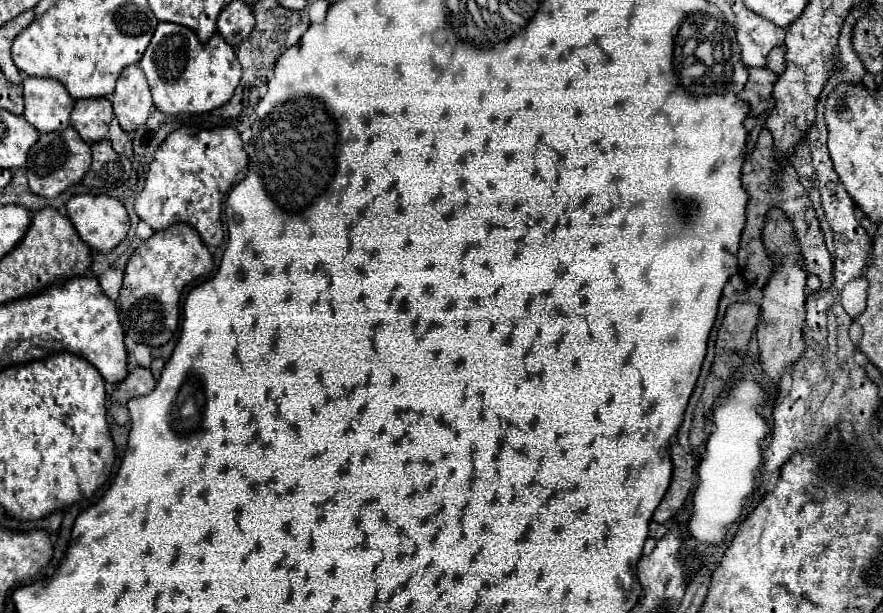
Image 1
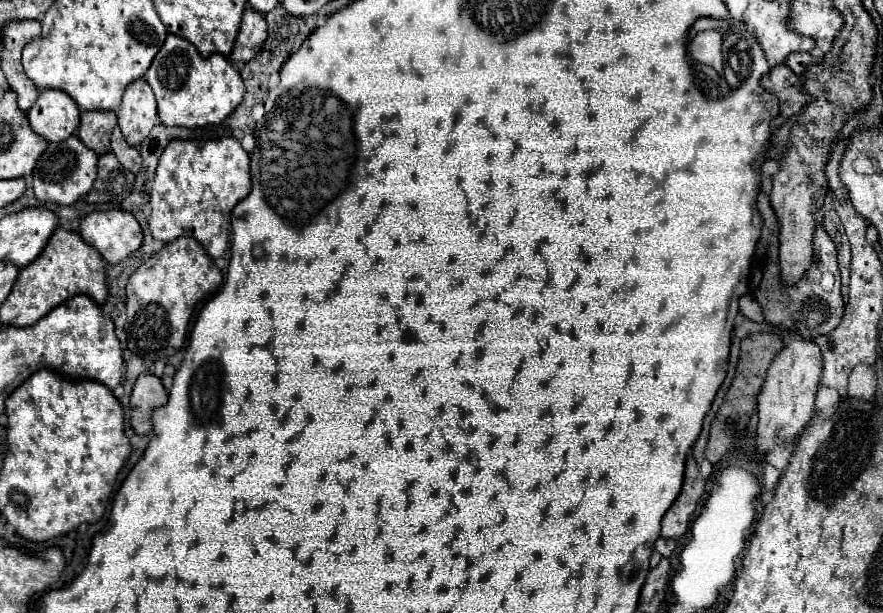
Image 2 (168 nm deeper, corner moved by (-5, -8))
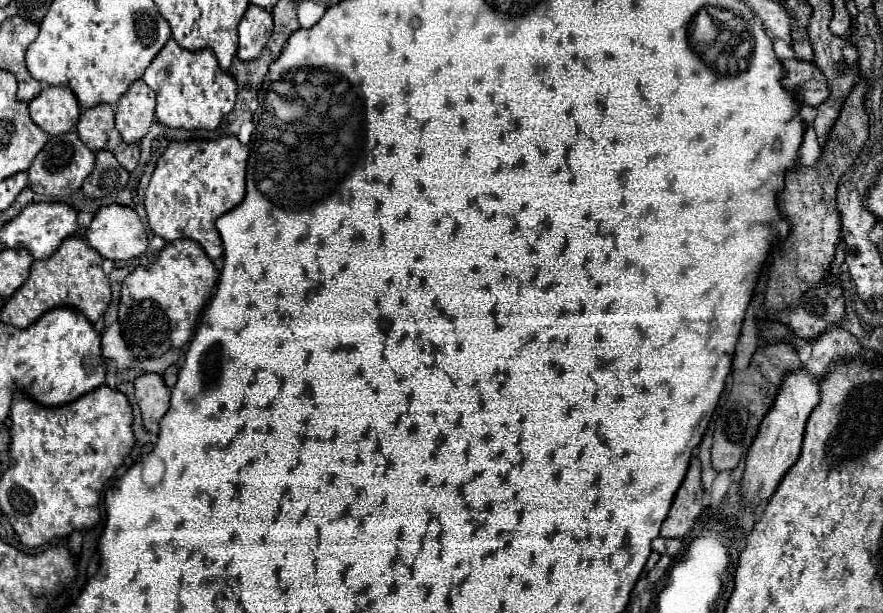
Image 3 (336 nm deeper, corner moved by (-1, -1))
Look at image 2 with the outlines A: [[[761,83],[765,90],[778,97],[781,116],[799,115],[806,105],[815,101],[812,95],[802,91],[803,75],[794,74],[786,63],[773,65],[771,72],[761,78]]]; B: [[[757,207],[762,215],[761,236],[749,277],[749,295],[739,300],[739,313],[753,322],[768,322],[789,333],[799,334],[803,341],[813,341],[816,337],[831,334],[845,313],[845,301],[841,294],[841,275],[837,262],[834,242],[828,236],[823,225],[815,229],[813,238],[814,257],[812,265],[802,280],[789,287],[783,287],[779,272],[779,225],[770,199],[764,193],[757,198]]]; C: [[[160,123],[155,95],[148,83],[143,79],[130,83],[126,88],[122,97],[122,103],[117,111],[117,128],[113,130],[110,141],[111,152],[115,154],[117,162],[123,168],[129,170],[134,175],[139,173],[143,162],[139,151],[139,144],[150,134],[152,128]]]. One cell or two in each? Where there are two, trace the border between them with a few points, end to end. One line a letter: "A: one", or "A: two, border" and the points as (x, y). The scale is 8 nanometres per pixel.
A: one
B: two, border (748, 295), (761, 307), (762, 315), (765, 319)
C: two, border (117, 127), (123, 139), (129, 145), (138, 147)

